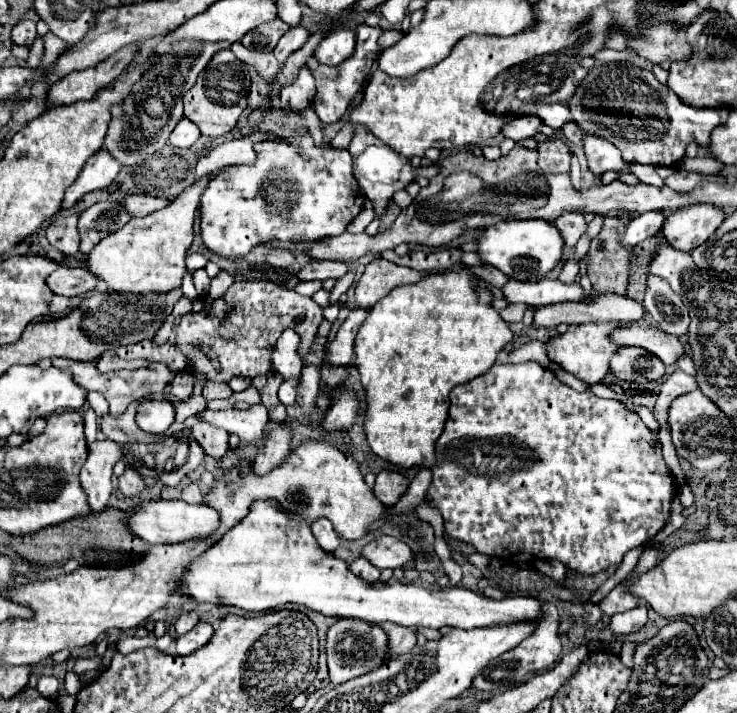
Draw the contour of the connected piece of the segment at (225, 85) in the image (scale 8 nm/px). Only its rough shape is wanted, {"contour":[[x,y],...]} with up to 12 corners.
{"contour":[[219,50],[183,96],[201,134],[223,136],[245,110],[251,76]]}

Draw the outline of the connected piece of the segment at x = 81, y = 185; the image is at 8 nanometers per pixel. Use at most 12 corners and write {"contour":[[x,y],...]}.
{"contour":[[99,150],[83,166],[63,208],[83,194],[107,188],[121,170],[111,152]]}

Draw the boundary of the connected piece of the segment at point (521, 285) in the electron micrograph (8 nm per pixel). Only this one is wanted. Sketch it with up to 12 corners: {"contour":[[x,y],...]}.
{"contour":[[509,280],[507,302],[533,308],[585,300],[577,282]]}

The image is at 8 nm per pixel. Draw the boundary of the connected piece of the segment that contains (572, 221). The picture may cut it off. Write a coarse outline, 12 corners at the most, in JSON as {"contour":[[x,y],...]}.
{"contour":[[575,212],[559,216],[553,224],[565,240],[575,246],[587,222]]}

